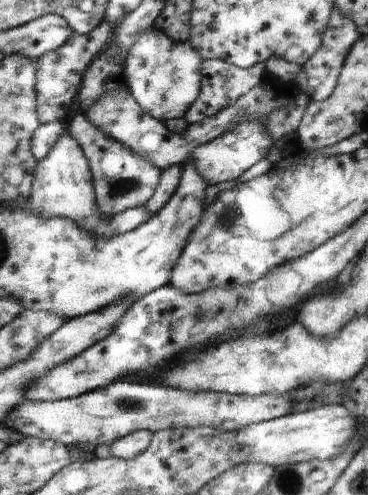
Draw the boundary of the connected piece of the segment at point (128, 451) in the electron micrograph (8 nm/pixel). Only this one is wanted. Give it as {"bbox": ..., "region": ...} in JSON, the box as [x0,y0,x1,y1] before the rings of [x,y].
{"bbox":[94,430,152,458],"region":[[[138,430],[112,442],[112,444],[99,445],[94,448],[94,454],[97,457],[136,458],[140,452],[144,452],[150,446],[151,439],[152,433]]]}

